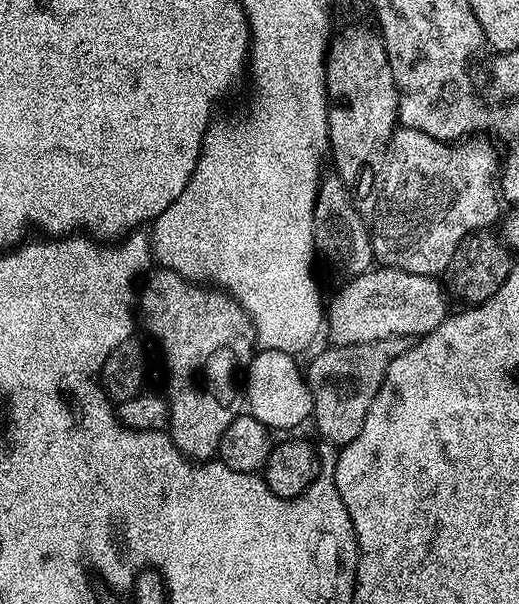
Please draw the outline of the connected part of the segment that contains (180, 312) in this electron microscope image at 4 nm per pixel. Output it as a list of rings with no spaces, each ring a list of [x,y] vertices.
[[[151,270],[140,287],[140,323],[150,330],[151,337],[158,342],[166,358],[166,371],[170,374],[170,380],[164,388],[170,404],[168,434],[183,455],[195,461],[210,461],[218,454],[224,429],[228,429],[230,422],[244,407],[244,399],[240,394],[240,367],[238,371],[238,359],[234,351],[255,350],[254,320],[225,291],[213,285],[199,285],[175,271],[157,270]]]

